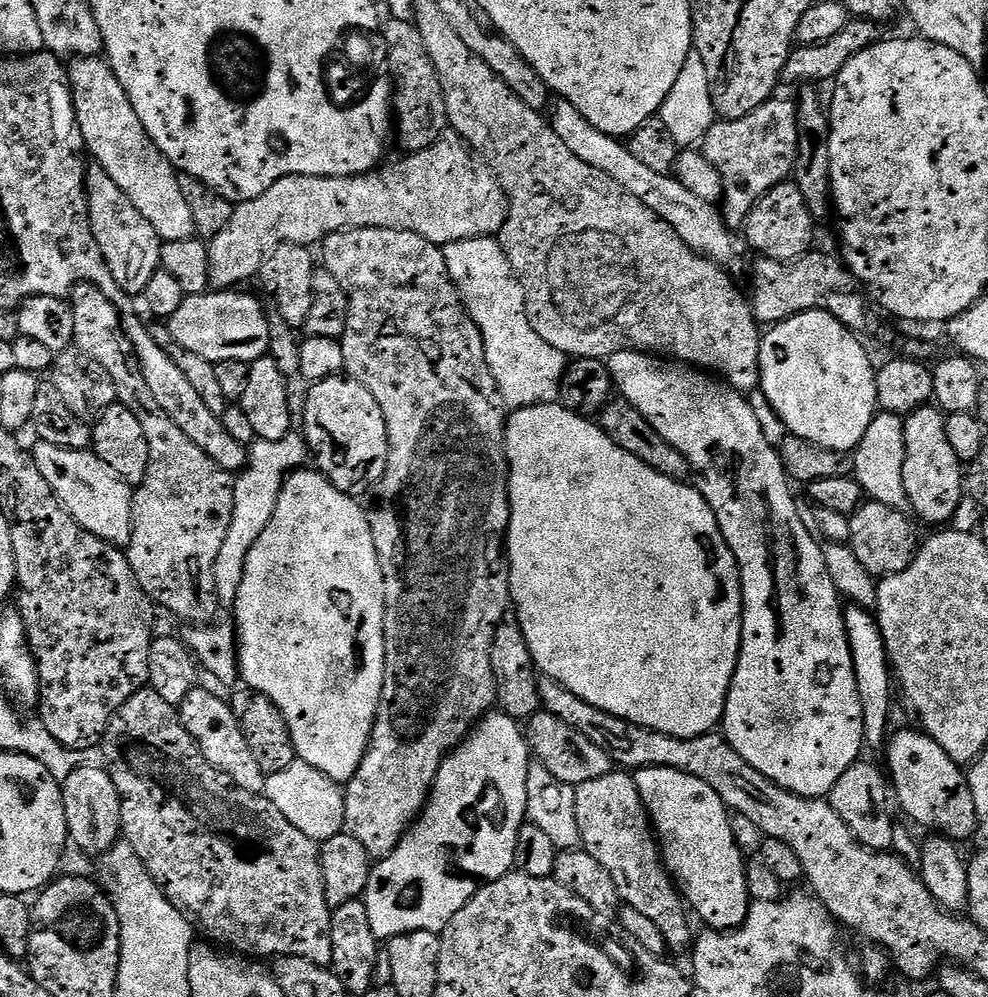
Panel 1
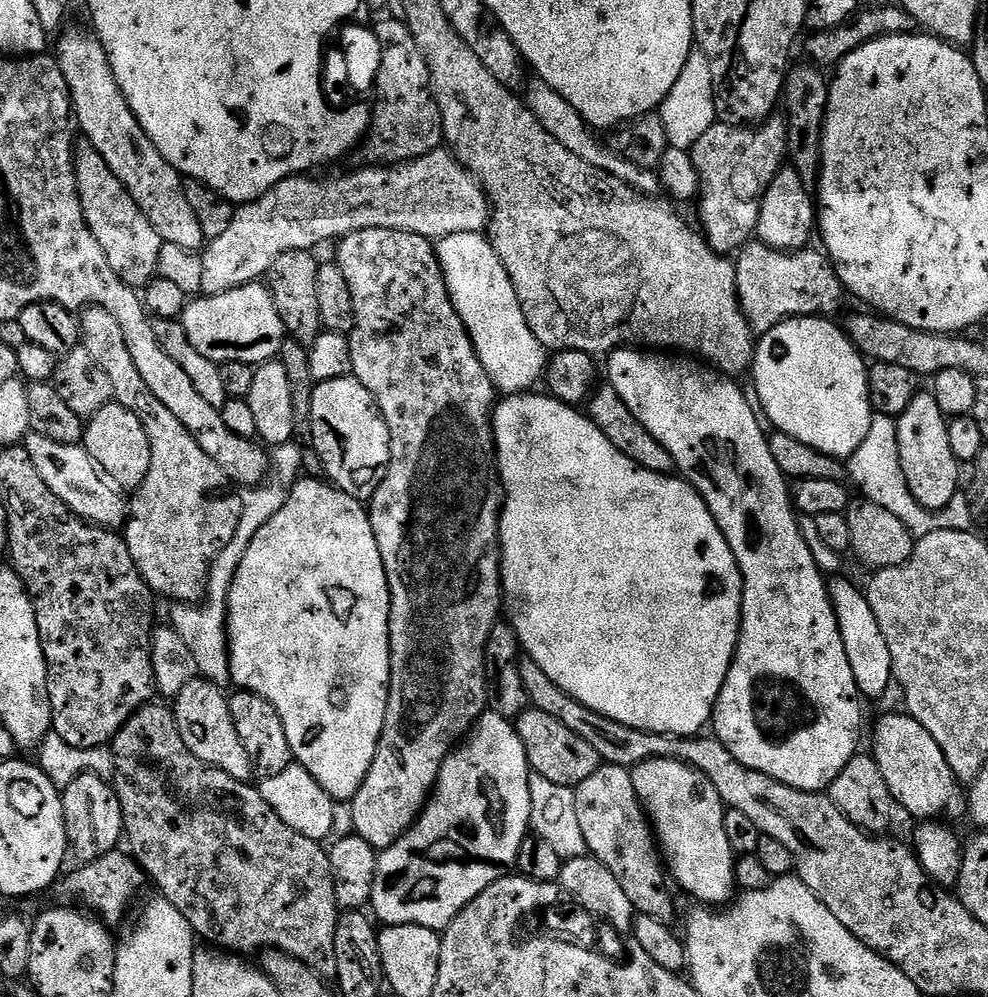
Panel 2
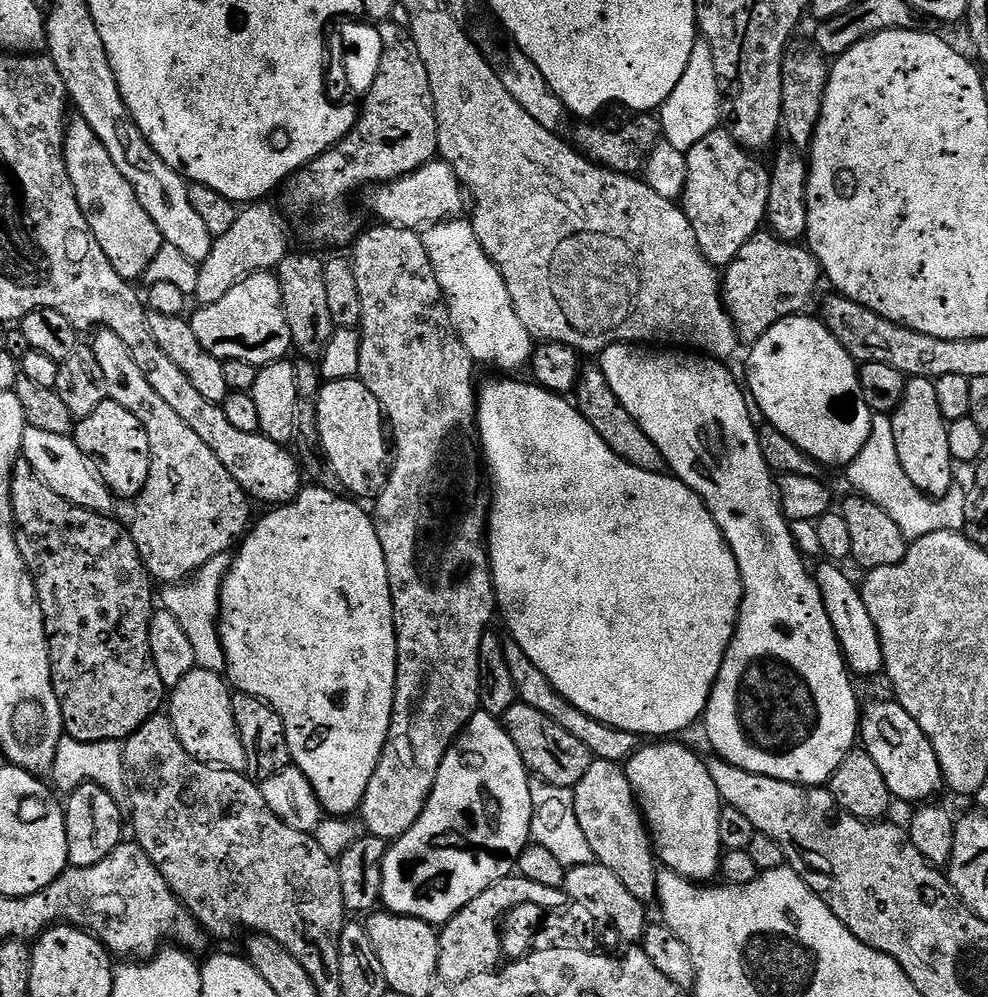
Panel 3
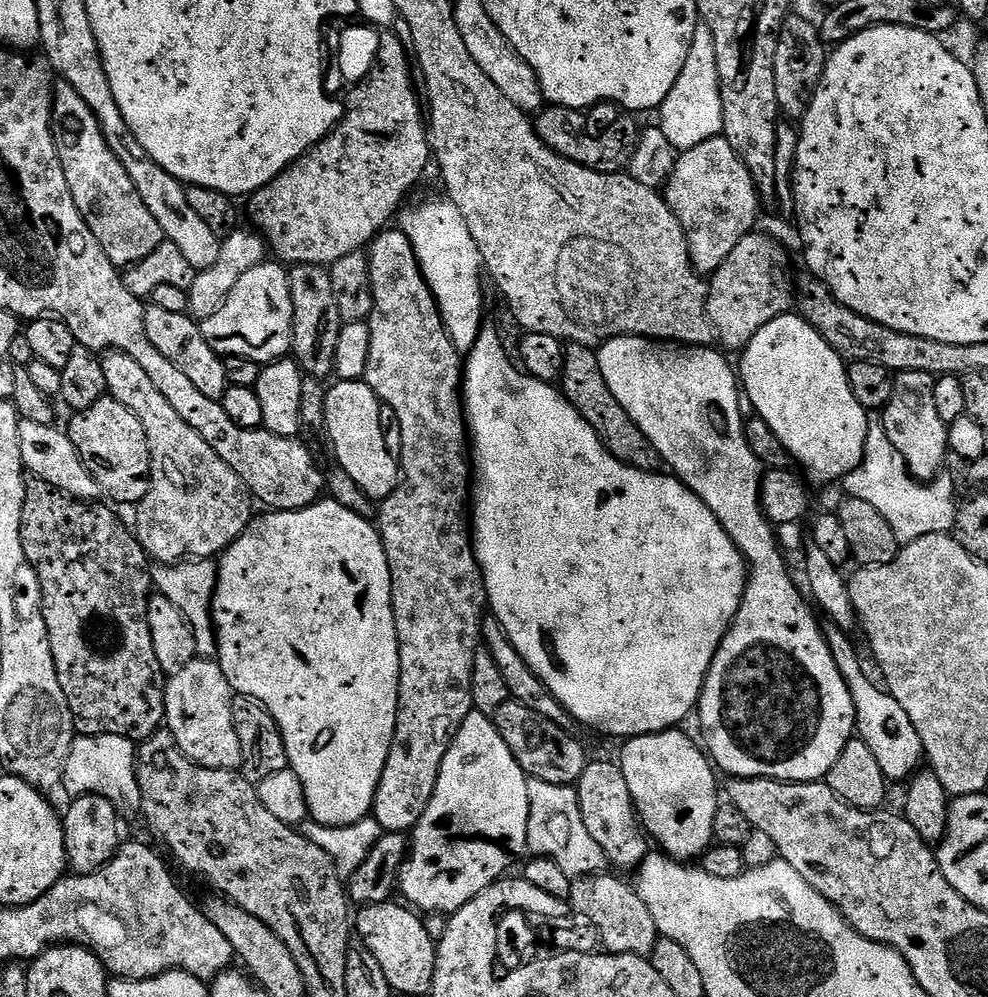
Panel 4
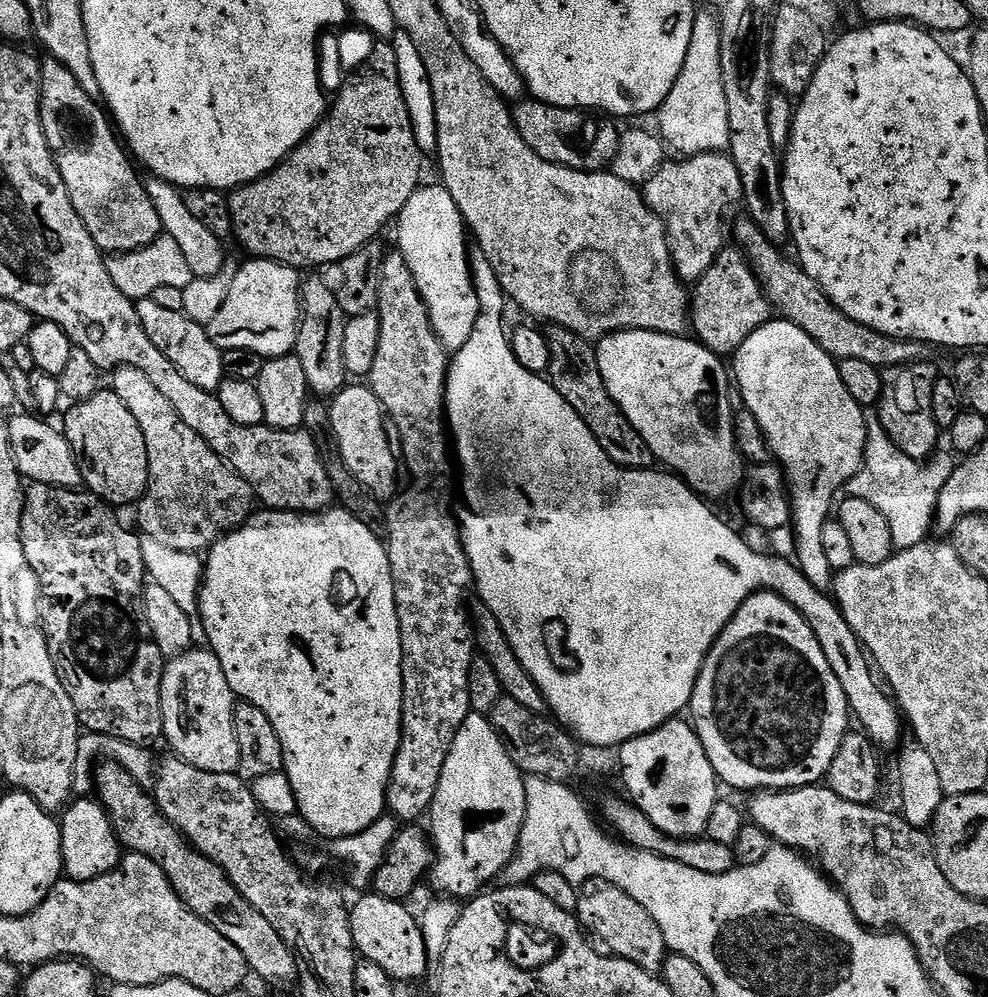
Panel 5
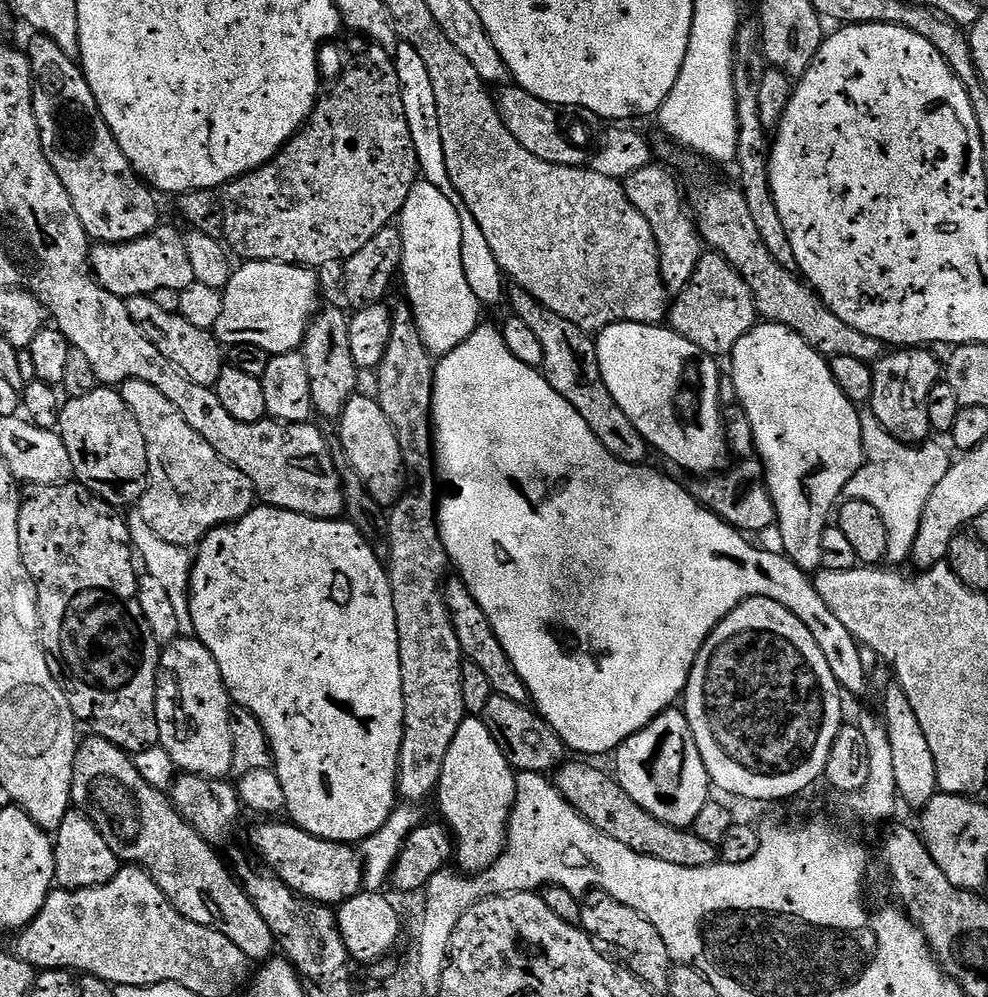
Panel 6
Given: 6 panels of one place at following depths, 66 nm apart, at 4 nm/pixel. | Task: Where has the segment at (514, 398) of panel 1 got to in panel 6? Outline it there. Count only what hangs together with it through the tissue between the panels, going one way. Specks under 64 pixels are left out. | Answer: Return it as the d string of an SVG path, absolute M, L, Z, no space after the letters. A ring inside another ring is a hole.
M421 179L410 190L410 198L406 198L398 217L398 227L402 249L402 280L404 276L404 292L408 295L406 303L412 310L412 318L416 321L416 329L420 332L422 342L433 357L439 358L466 342L482 320L481 302L474 290L470 290L470 282L466 282L466 274L462 270L460 215L458 210L454 210L454 202L450 202L450 198L446 198L446 194L438 190L438 186L434 186L429 180Z

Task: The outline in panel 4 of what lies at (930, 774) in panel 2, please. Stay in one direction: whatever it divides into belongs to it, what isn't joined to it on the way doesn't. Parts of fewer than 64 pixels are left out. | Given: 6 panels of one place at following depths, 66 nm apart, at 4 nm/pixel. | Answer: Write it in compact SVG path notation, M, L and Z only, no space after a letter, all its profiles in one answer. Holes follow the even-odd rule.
M829 623L824 628L824 636L830 646L830 654L834 654L834 662L850 690L850 698L854 702L856 711L856 732L866 746L870 746L874 759L877 760L878 766L882 766L882 774L889 782L907 781L916 775L925 759L922 738L918 738L918 730L914 730L914 722L898 706L898 702L887 690L879 683L868 680L864 673L864 664L860 661L860 652L852 642L852 636L843 632L838 625Z

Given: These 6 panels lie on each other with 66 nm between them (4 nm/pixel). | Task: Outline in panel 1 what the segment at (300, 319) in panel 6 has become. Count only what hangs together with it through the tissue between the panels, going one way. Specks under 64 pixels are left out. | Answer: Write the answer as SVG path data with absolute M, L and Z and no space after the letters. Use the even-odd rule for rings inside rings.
M209 290L203 296L185 296L178 310L166 320L170 334L174 334L176 341L186 346L186 350L212 361L213 364L227 360L251 364L254 360L261 360L263 356L269 355L269 315L254 297L240 291L244 290Z

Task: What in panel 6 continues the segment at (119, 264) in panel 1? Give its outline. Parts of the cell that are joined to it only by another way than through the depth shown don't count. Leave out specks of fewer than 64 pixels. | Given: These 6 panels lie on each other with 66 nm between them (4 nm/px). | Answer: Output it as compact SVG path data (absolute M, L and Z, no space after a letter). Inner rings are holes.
M39 34L31 38L33 40L26 47L26 55L32 71L32 105L42 138L42 150L50 166L54 166L54 174L58 174L62 186L66 186L66 194L70 194L70 202L74 202L74 214L78 214L78 222L82 222L82 230L86 230L89 241L125 244L156 231L161 223L157 197L132 169L110 126L106 126L98 110L98 102L84 77L84 69L72 56L63 53L58 42Z

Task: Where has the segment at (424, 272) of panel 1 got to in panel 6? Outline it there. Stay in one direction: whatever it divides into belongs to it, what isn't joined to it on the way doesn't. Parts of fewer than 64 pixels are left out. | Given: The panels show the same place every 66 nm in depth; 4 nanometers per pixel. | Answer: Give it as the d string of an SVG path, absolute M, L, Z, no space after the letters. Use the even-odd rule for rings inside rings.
M407 303L395 305L392 317L390 346L386 346L386 358L375 369L376 392L390 426L398 434L398 446L402 446L404 470L410 483L404 489L404 497L390 509L386 516L388 530L388 555L386 567L388 581L394 598L394 614L398 622L398 650L402 662L402 694L404 695L404 737L400 747L400 769L396 775L396 787L405 801L420 802L440 787L442 766L446 766L446 754L458 726L466 719L462 698L462 670L466 663L464 651L460 649L458 634L452 625L452 613L444 601L444 571L450 568L448 552L440 537L438 519L438 480L434 463L434 441L432 439L432 387L436 381L434 360L428 347L422 342L412 310Z

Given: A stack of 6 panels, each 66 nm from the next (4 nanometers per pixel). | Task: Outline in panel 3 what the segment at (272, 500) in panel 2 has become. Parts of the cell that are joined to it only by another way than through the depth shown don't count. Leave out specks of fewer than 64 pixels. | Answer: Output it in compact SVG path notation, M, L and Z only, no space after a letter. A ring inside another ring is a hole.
M227 552L218 554L210 562L206 562L206 566L202 566L197 570L196 575L180 581L179 584L170 584L163 589L164 593L159 593L158 600L162 603L163 611L174 614L174 618L178 618L178 623L182 625L182 631L186 633L186 638L190 641L190 646L194 650L194 658L196 659L197 668L202 670L210 670L211 672L223 673L226 669L226 654L220 645L220 595L222 594L222 586L226 574L232 569L233 557Z

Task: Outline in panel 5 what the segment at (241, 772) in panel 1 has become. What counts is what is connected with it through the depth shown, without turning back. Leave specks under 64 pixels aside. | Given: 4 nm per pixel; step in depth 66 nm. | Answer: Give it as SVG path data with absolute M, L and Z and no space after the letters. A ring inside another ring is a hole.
M189 650L181 656L171 657L165 663L162 678L162 722L164 723L163 739L173 753L185 760L190 766L198 766L198 770L206 770L210 774L239 773L238 738L234 738L234 722L232 712L238 703L230 690L230 682L226 682L226 674L222 674L222 662L211 650L196 652Z

